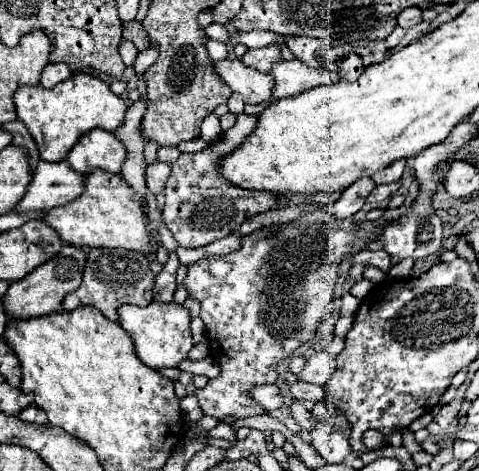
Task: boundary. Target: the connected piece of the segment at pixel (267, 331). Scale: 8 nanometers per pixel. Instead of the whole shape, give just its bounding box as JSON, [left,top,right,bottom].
[184,206,358,418]

